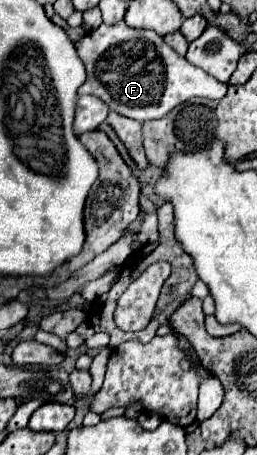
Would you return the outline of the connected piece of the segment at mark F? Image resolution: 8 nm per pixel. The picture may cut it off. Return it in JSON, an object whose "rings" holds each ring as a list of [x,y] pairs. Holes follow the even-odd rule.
{"rings":[[[125,21],[99,25],[95,31],[81,37],[75,47],[87,69],[87,81],[79,87],[79,95],[95,95],[103,99],[111,111],[141,123],[165,117],[173,107],[191,97],[221,99],[227,93],[225,83],[219,83],[215,77],[191,65],[185,57],[175,55],[161,35],[151,29],[127,27]],[[121,57],[127,63],[121,63]]]}

